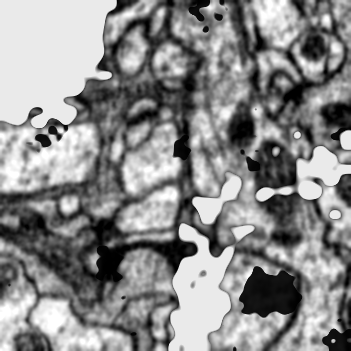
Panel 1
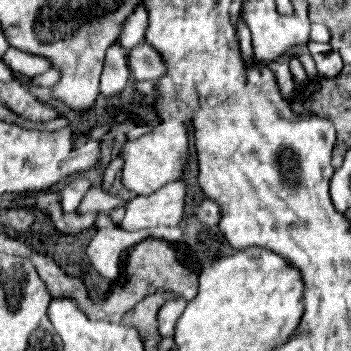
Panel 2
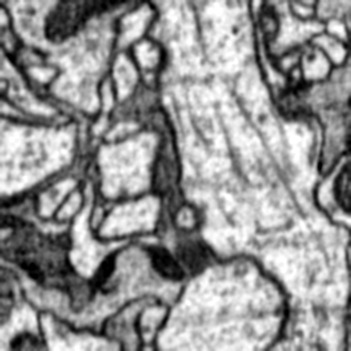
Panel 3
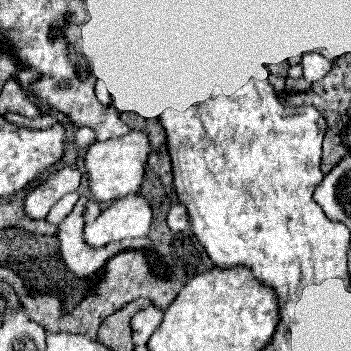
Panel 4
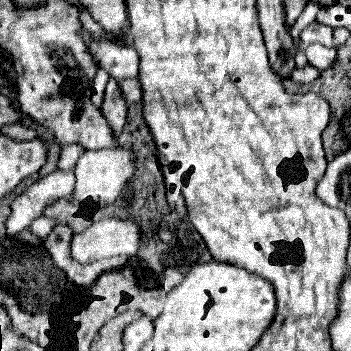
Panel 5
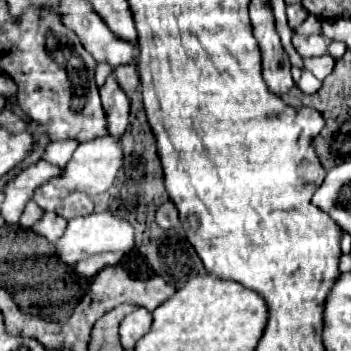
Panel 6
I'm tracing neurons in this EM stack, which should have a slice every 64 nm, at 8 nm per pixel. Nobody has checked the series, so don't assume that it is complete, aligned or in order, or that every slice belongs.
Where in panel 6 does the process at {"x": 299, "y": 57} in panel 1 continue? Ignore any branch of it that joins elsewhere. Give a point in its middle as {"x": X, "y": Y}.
{"x": 321, "y": 67}

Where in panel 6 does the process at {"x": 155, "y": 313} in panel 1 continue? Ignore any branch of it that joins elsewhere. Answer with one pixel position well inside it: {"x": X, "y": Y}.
{"x": 133, "y": 328}

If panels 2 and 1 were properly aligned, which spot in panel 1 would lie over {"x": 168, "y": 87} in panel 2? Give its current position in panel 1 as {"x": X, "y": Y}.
{"x": 182, "y": 82}

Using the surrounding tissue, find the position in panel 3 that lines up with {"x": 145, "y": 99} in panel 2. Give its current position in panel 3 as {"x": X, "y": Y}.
{"x": 159, "y": 94}

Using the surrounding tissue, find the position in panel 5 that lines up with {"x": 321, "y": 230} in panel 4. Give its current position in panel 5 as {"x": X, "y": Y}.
{"x": 324, "y": 219}

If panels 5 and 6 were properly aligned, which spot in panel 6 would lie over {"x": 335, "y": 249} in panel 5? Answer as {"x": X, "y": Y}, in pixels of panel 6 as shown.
{"x": 332, "y": 260}

